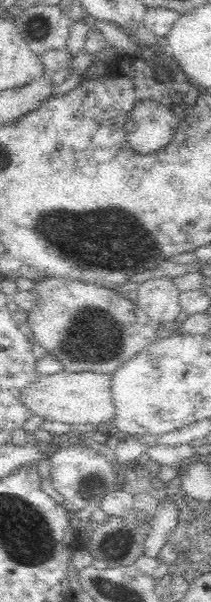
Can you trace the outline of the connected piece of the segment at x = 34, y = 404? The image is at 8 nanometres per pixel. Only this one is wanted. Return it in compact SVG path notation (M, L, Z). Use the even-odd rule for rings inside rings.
M64 370L55 375L40 376L37 381L29 383L21 398L35 416L44 417L46 420L61 421L73 427L93 423L106 428L111 419L117 416L111 396L111 381L113 374L110 373L95 371L75 373Z

